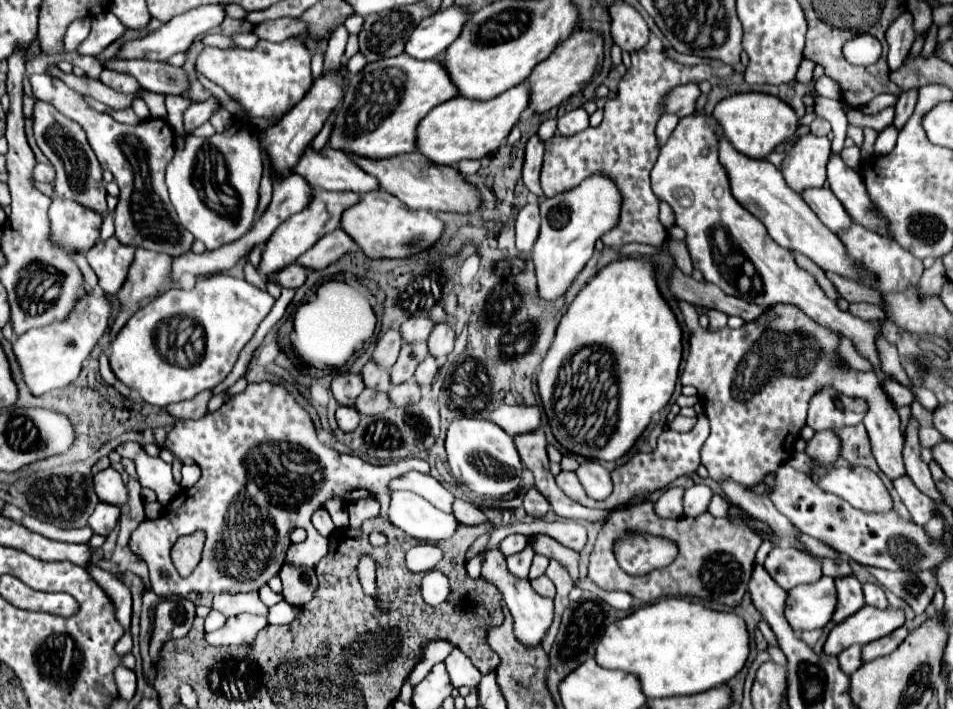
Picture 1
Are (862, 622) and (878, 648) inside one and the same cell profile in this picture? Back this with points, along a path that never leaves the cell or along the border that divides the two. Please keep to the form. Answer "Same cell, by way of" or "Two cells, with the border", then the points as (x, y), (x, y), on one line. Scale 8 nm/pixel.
Two cells, with the border (863, 647), (870, 642), (874, 642), (874, 640), (889, 636), (894, 630), (904, 625)

